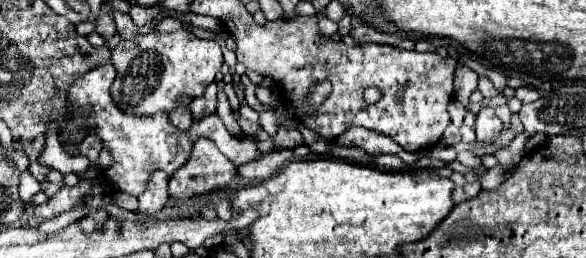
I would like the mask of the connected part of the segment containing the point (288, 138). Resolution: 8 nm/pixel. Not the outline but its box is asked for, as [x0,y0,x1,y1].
[276,129,302,149]

